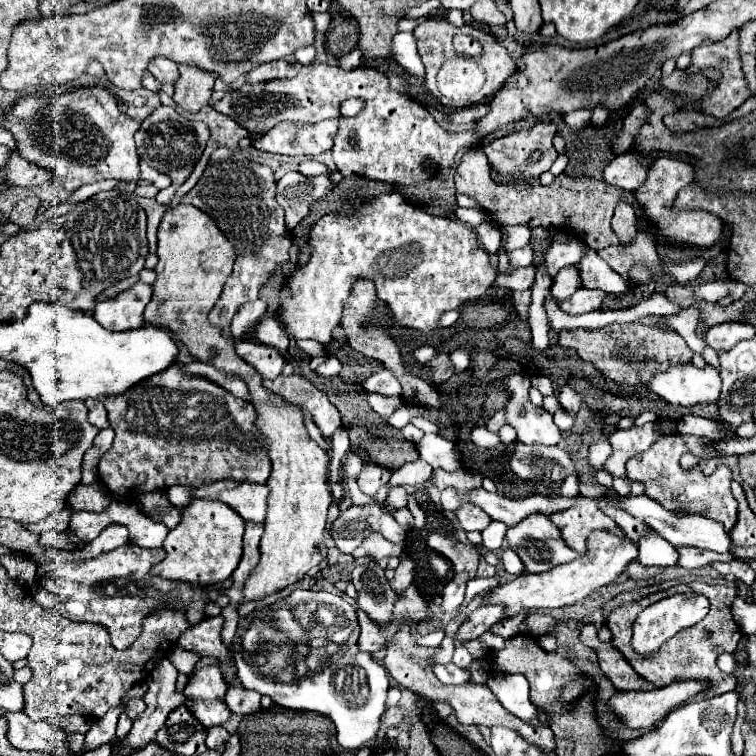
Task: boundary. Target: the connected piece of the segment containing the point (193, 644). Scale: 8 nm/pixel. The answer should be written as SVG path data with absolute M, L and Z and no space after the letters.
M223 616L205 618L201 624L185 630L177 644L199 658L215 658L219 664L223 664L231 658L231 648L221 640L223 622Z

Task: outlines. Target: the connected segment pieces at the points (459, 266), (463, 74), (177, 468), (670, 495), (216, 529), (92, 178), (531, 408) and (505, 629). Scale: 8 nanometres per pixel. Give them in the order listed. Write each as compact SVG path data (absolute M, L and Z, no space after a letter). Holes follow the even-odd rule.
M397 192L383 194L365 204L353 193L347 212L323 216L313 226L309 236L311 258L307 264L295 264L291 276L285 278L285 284L279 292L279 308L275 312L279 324L291 338L311 338L321 344L329 344L333 340L333 330L341 326L343 304L351 296L353 284L359 278L371 280L375 284L377 298L387 302L395 320L401 326L429 332L437 326L437 320L443 312L455 310L463 302L479 300L497 276L497 270L491 266L489 254L479 246L473 228L459 220L427 214L419 206L409 206L409 202L405 202Z
M425 20L421 22L415 30L415 38L417 38L417 50L419 56L427 68L427 90L439 98L445 106L449 108L467 108L471 104L481 104L481 102L489 102L491 96L499 90L501 84L505 84L505 80L515 72L517 64L515 60L507 54L507 50L497 42L497 38L481 28L475 26L453 26L447 20ZM455 34L469 34L473 38L477 38L483 46L483 58L465 58L465 56L457 56L455 52L443 52L443 50L453 50L451 46L451 38Z
M173 364L169 370L145 378L137 386L131 386L125 394L109 396L105 400L105 408L109 414L109 426L115 430L115 440L99 462L99 476L119 498L135 498L143 492L167 490L177 484L201 488L227 478L265 484L269 478L271 460L267 456L267 442L253 426L253 406L203 376L187 376L183 372L183 364Z
M667 434L667 436L659 436L649 450L633 456L627 462L627 474L633 480L639 480L647 486L647 496L653 496L655 500L659 500L667 510L693 510L697 512L697 508L703 506L703 510L713 510L713 514L709 514L709 518L719 520L725 524L727 530L731 530L737 522L737 500L733 498L729 484L731 484L731 470L727 466L719 466L711 476L705 476L701 472L699 466L691 468L691 470L683 470L679 466L679 458L687 452L691 452L691 440L699 442L697 436L685 436L685 434Z
M193 500L183 508L181 522L165 538L165 560L151 568L151 576L161 576L167 580L191 582L201 586L213 586L225 582L237 568L243 556L243 518L223 502Z
M99 84L61 96L23 96L11 106L11 112L3 114L3 128L13 134L17 152L27 162L51 170L53 180L59 180L67 192L107 178L139 180L139 156L133 136L141 122L123 114L117 98Z
M511 372L499 376L499 382L509 392L505 418L517 430L517 440L525 444L557 444L561 432L553 422L553 414L529 400L529 376Z
M521 612L513 618L507 618L507 622L501 622L501 626L495 626L491 632L493 634L501 634L503 638L511 638L511 636L517 636L519 634L519 626L521 622L527 618L527 612Z

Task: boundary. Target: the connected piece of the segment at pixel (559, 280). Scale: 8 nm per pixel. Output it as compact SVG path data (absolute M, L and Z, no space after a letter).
M565 266L557 272L553 278L553 296L555 300L567 300L575 294L575 290L581 286L581 276L577 266Z

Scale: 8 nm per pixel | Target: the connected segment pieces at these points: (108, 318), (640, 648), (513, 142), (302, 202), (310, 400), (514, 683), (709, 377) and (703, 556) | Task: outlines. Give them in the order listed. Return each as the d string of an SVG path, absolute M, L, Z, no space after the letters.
M137 282L135 286L107 298L95 306L95 320L109 332L125 332L143 326L143 310L151 302L151 286Z
M689 592L689 594L675 594L669 598L663 598L651 606L647 606L633 625L631 645L639 656L651 656L655 654L669 638L673 638L677 632L701 622L709 610L709 600L703 594Z
M553 122L551 124L537 124L529 130L519 130L519 132L505 136L505 138L489 142L485 146L485 154L489 158L491 168L511 182L529 182L533 178L539 178L543 172L547 172L551 168L551 164L557 158L557 152L551 144L555 132L557 132L557 126Z
M287 172L277 182L277 202L285 210L285 226L293 230L305 216L309 202L331 196L335 190L329 176L307 178L299 172Z
M299 374L277 376L275 380L263 380L263 386L279 394L283 400L299 408L305 408L313 416L313 422L317 424L317 428L325 438L331 438L331 434L337 428L341 428L341 416L337 408L305 376L299 376Z
M493 674L493 676L489 676L487 684L491 686L493 694L503 702L503 706L511 714L521 718L523 722L529 722L531 726L533 724L541 726L539 710L529 700L529 684L527 684L527 680L523 676L511 676L511 674L499 676L499 674Z
M687 362L671 366L669 370L651 376L649 390L671 404L679 406L705 404L717 400L719 378L717 370L711 364L697 368L691 362Z
M679 546L677 550L679 550L679 566L683 568L703 568L717 560L723 560L723 562L735 560L731 554L717 554L701 548L691 548L691 546Z

